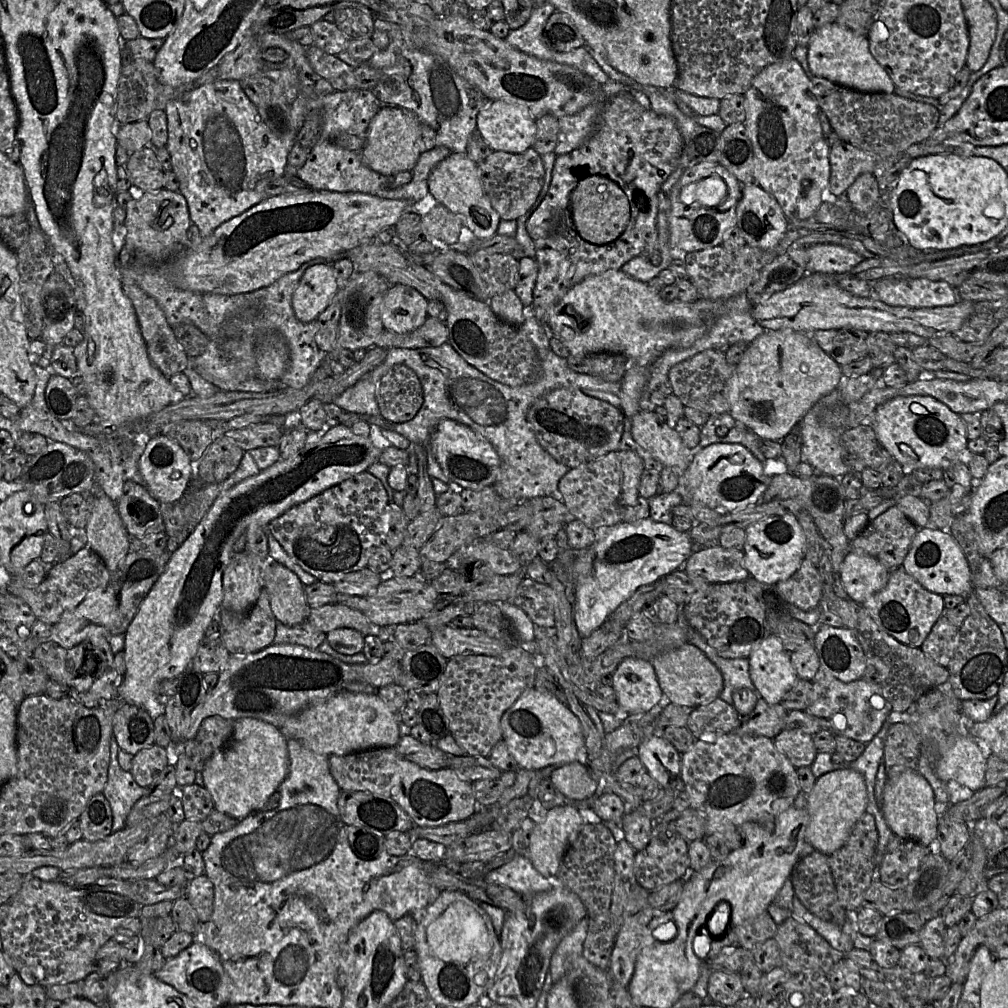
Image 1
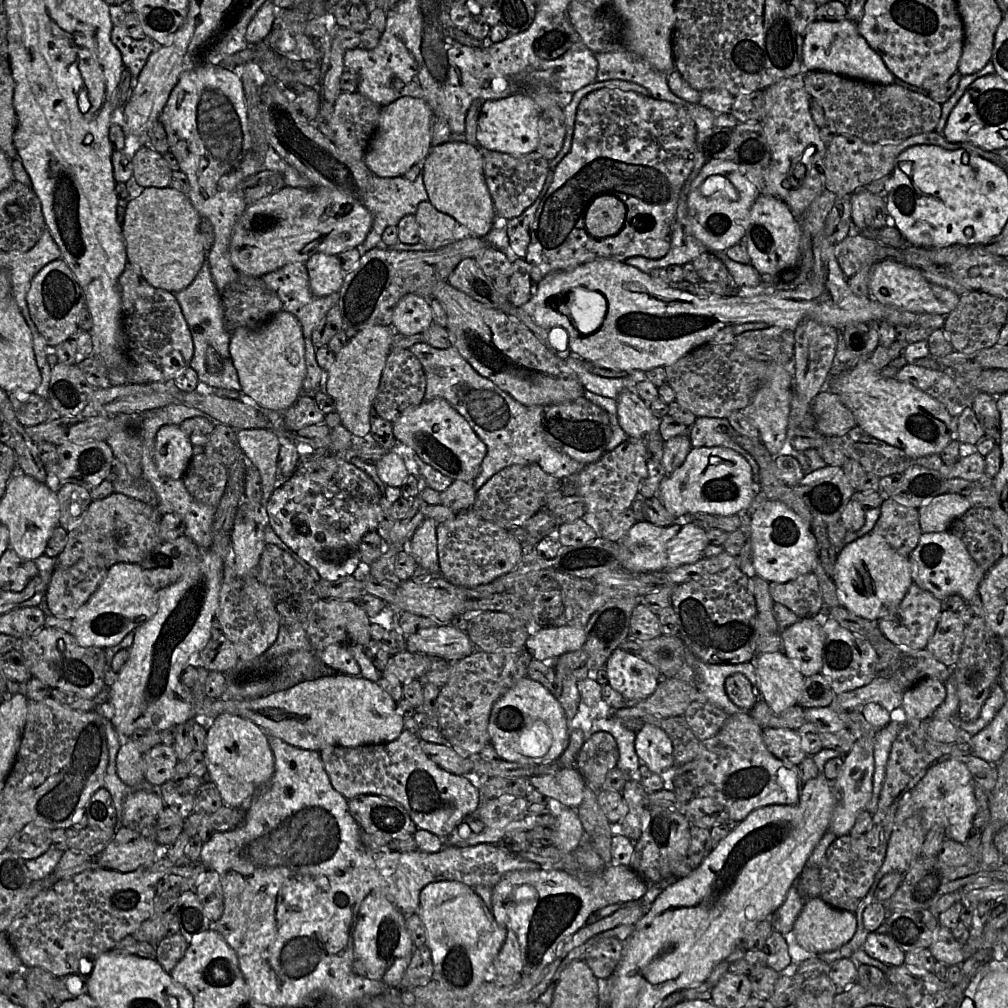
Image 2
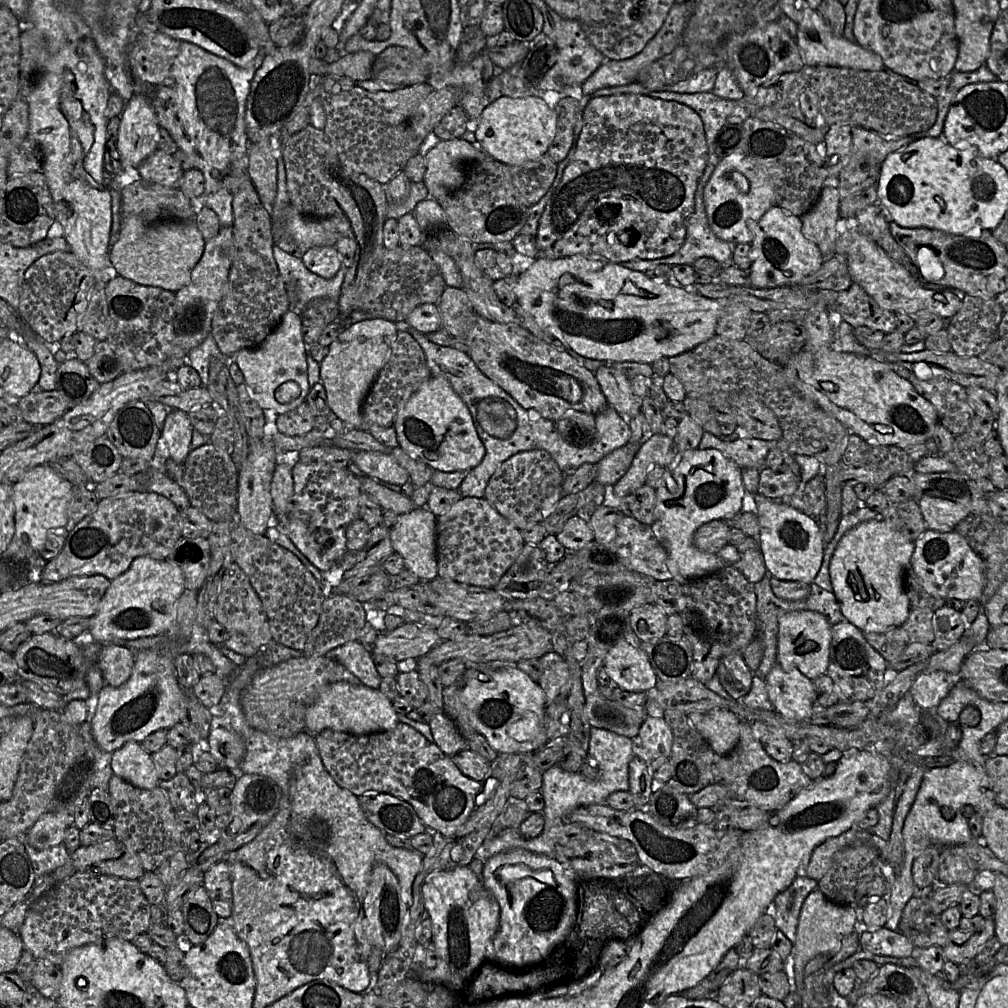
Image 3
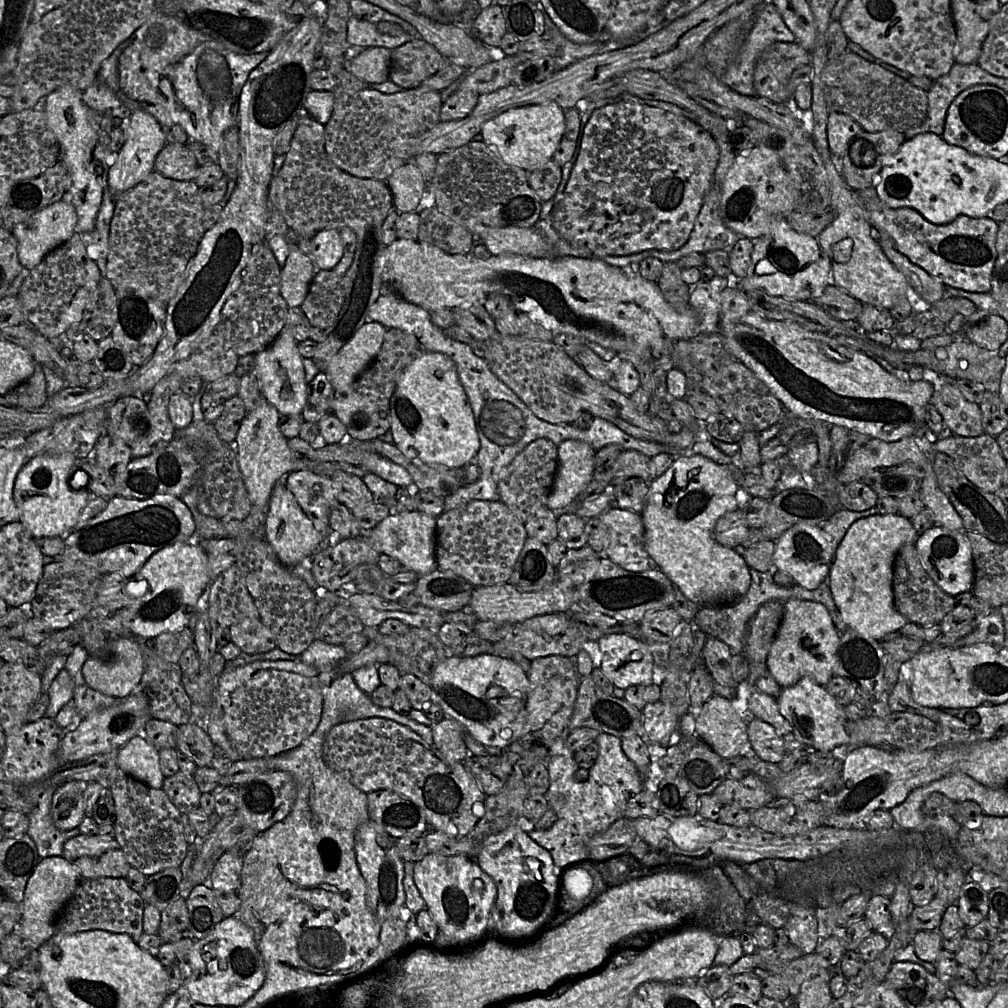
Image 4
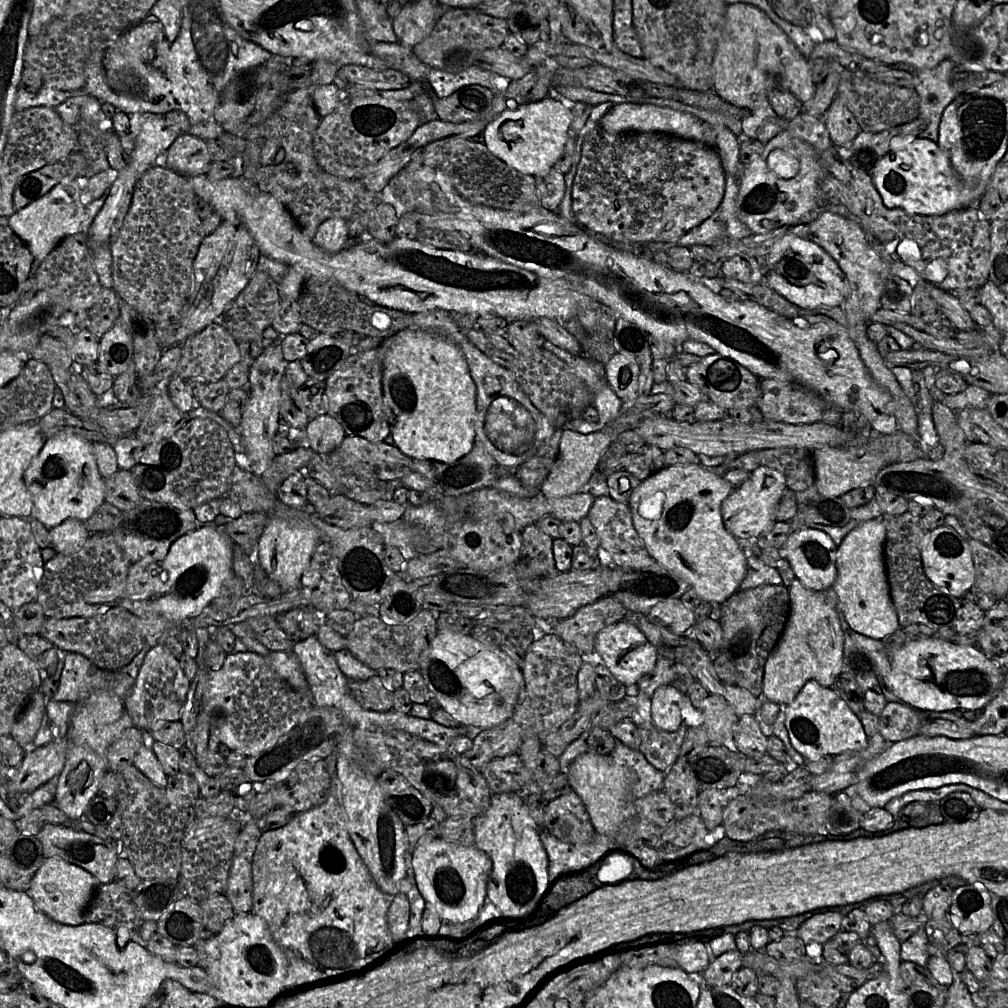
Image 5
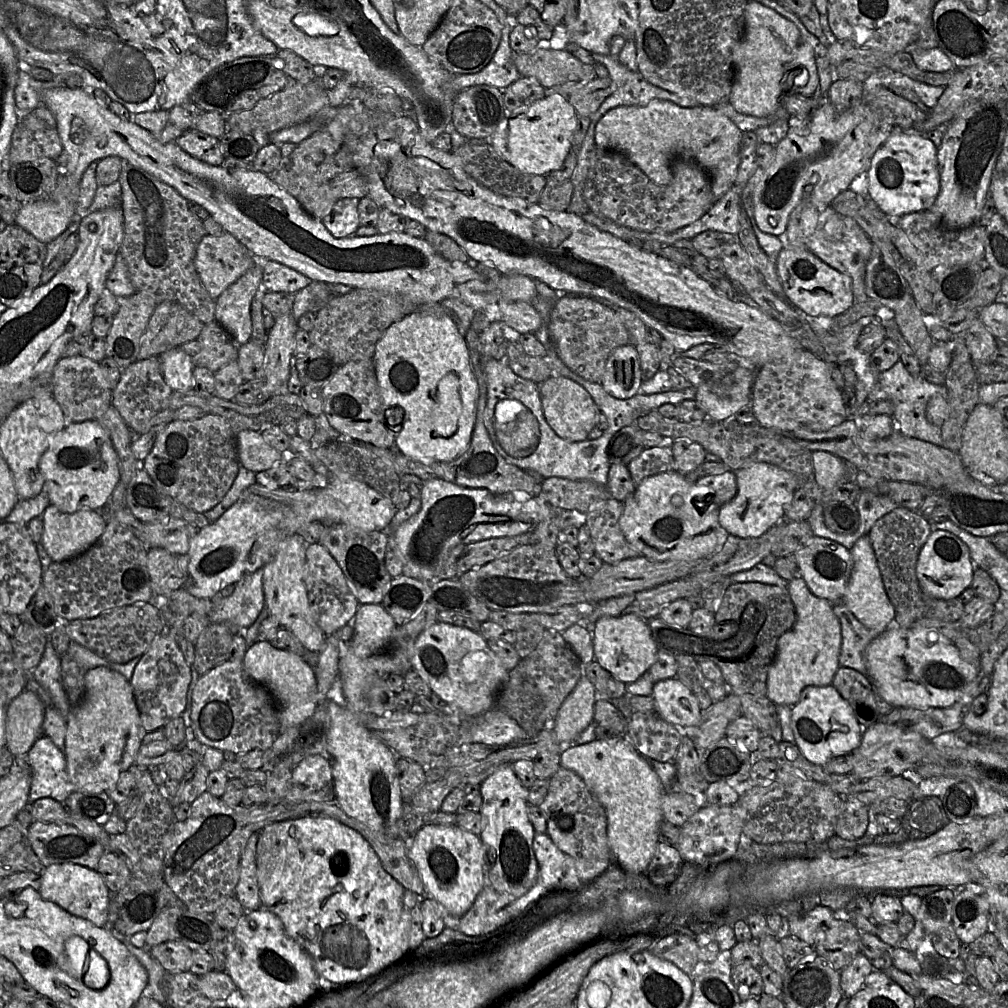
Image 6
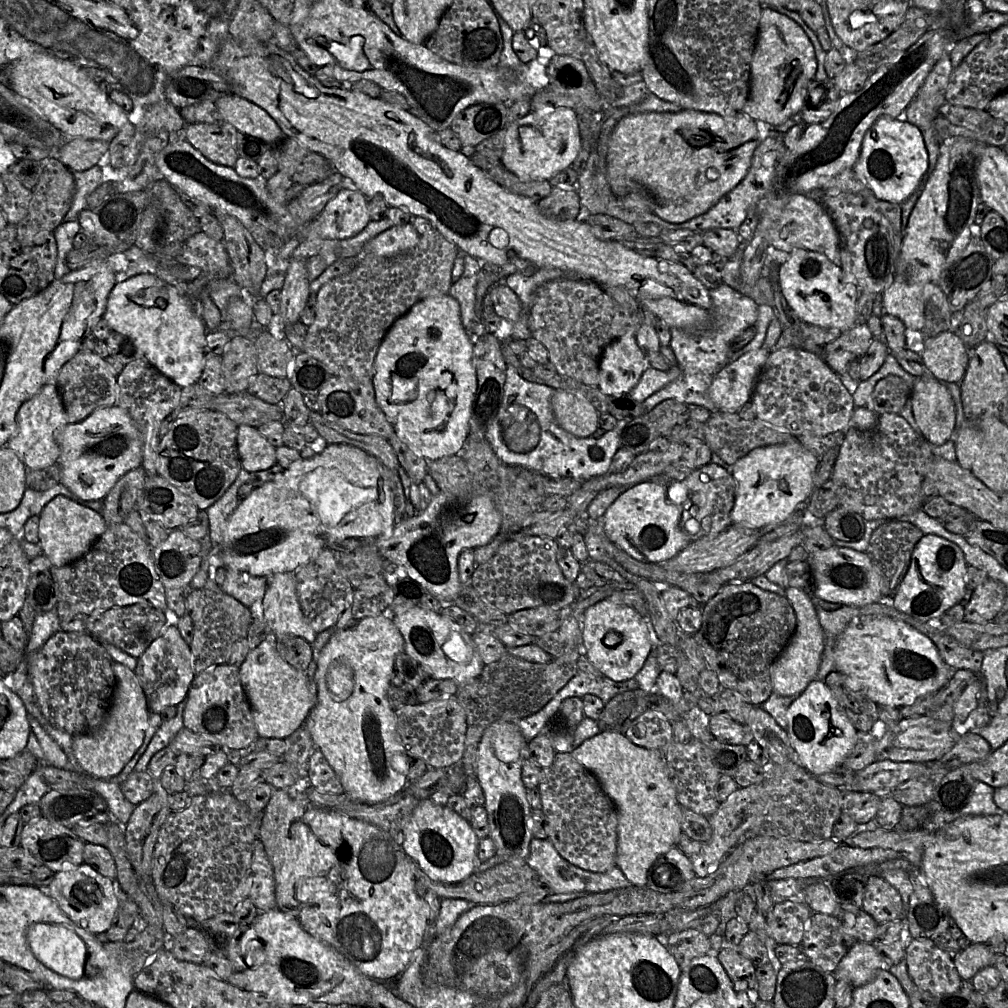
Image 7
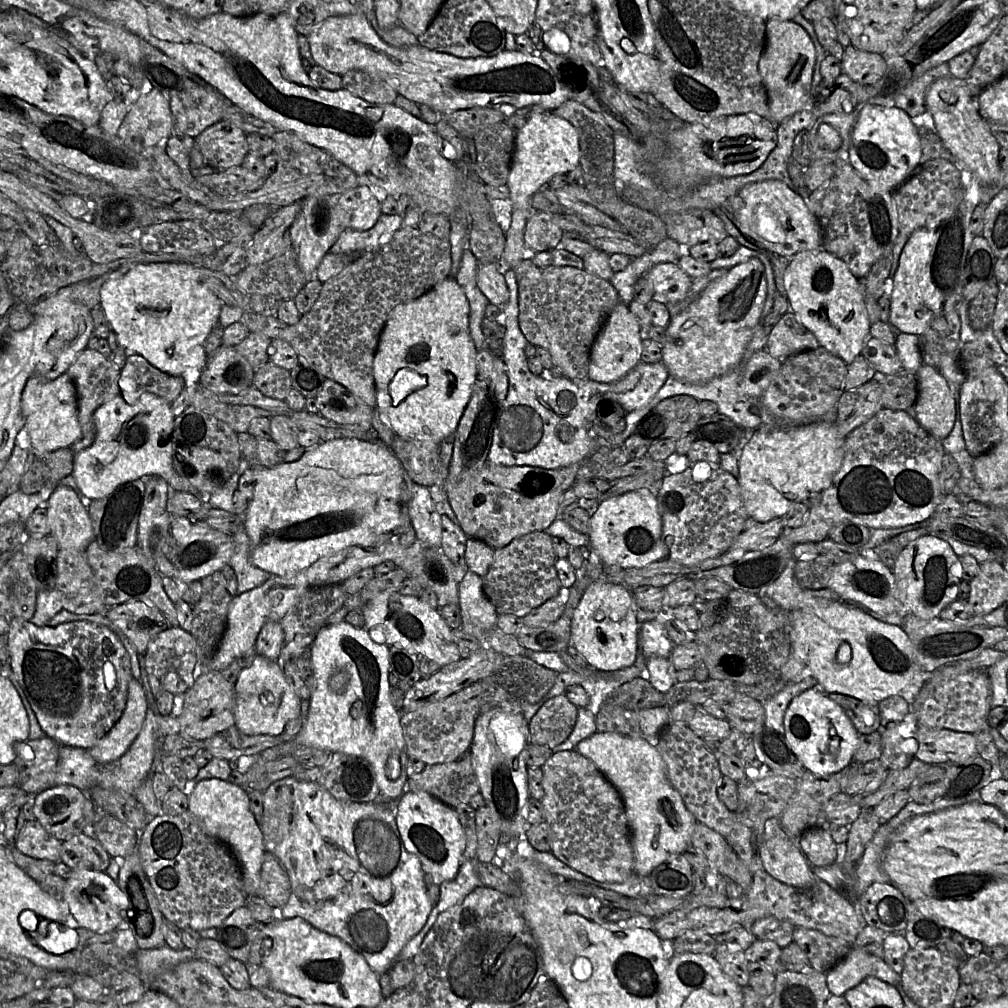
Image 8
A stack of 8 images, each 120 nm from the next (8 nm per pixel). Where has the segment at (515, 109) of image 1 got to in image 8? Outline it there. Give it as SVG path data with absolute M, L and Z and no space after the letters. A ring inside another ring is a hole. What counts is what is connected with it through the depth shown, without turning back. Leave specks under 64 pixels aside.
M550 111L530 112L526 124L515 133L515 150L507 187L513 204L511 224L505 233L505 248L498 266L502 270L514 269L528 256L524 242L524 229L531 215L531 198L548 185L551 178L568 174L580 164L580 145L577 129L566 119Z

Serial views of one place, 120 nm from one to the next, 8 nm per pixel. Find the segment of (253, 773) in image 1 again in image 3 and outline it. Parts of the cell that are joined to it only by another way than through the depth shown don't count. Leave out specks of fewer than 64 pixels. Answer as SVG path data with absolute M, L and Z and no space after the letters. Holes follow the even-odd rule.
M224 727L211 728L208 742L210 753L221 768L240 773L239 765L245 755L243 739Z

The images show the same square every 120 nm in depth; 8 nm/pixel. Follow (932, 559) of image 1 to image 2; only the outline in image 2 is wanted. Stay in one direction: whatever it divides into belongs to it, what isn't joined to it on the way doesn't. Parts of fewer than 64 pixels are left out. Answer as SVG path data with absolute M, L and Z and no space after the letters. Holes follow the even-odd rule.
M949 531L922 533L917 546L909 555L909 560L914 584L930 592L941 602L957 595L969 603L979 593L979 586L986 575L970 556L962 540Z

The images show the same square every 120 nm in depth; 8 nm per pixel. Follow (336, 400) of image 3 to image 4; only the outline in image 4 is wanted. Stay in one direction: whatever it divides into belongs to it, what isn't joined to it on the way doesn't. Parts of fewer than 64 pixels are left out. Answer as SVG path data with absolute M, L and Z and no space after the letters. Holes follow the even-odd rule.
M365 322L331 359L323 372L335 392L348 392L378 354L387 329L378 322Z

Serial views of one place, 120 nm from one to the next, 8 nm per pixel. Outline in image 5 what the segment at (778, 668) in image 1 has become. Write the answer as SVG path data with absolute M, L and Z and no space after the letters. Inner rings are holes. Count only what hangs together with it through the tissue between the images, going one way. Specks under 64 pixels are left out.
M815 679L805 683L785 712L785 725L797 751L808 761L817 761L824 755L836 756L846 752L859 752L868 746L869 738L858 715L831 688L820 685Z

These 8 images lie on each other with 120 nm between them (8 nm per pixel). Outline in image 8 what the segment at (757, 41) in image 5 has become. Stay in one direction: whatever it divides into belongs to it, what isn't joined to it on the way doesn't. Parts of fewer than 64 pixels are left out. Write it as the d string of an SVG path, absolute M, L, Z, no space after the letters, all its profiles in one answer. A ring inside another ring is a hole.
M772 18L766 21L765 26L766 43L758 70L767 91L771 118L780 124L808 107L816 52L806 30L794 21Z

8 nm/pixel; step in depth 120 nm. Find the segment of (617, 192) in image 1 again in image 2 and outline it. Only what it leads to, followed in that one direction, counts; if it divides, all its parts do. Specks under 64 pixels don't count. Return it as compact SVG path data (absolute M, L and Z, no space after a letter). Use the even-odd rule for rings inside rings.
M604 194L594 198L584 213L584 226L594 238L606 238L616 235L624 226L626 206L613 194Z

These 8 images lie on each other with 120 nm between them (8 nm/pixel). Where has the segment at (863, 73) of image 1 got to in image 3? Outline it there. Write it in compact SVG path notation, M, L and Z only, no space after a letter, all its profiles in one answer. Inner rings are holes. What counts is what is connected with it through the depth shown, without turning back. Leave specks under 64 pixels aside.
M816 10L808 11L798 23L795 41L799 47L805 68L835 66L867 71L884 71L885 65L878 54L860 46L858 43L850 42L843 36L834 35Z

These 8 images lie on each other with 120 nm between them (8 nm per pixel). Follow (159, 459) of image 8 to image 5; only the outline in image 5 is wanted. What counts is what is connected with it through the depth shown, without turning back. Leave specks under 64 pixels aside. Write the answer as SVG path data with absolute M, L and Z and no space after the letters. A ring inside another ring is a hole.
M74 435L47 439L24 473L24 483L33 501L32 517L48 529L71 518L86 521L106 501L104 480L91 442Z

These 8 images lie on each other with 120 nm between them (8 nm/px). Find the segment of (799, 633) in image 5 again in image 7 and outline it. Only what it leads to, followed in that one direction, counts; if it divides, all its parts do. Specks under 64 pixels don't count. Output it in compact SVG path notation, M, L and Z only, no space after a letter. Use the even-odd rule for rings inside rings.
M788 587L785 596L790 602L796 615L796 629L787 645L774 661L771 667L773 692L782 696L801 694L805 688L816 679L825 647L824 631L819 623L816 603L808 591Z

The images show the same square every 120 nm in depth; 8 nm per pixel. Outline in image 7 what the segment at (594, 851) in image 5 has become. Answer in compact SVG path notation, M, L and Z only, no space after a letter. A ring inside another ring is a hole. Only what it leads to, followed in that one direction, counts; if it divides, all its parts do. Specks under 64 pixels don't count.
M532 838L530 852L526 862L537 873L541 882L550 890L550 892L555 894L598 894L615 889L627 888L632 885L617 866L614 866L605 872L597 873L581 869L569 863L557 852L549 839L541 840Z

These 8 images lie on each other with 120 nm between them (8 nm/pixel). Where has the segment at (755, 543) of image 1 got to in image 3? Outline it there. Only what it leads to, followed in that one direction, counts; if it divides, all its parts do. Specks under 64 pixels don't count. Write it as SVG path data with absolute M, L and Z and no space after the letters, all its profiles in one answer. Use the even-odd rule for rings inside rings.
M759 494L750 498L750 510L757 515L760 527L758 548L764 559L766 574L783 581L811 584L821 567L826 546L818 523L790 505Z

